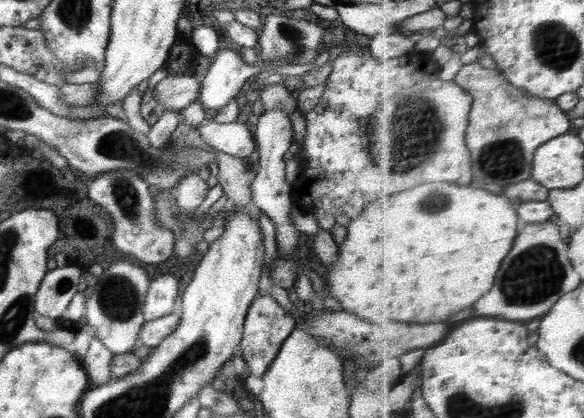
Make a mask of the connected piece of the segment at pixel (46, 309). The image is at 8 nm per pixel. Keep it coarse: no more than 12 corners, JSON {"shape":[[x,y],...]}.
{"shape":[[83,267],[48,270],[34,309],[59,319],[77,292]]}

